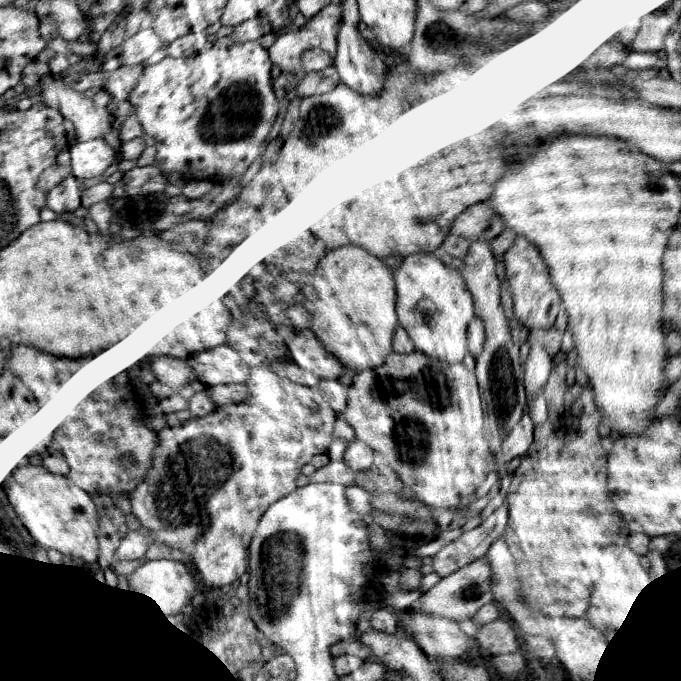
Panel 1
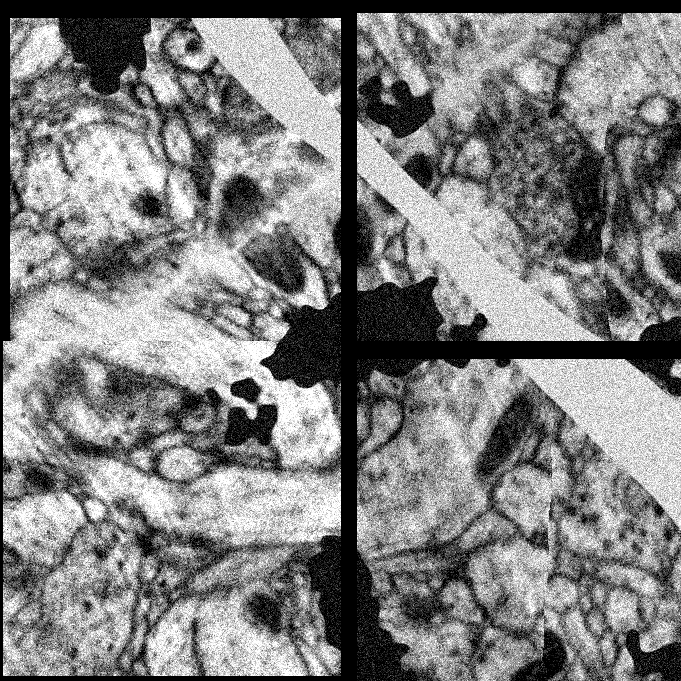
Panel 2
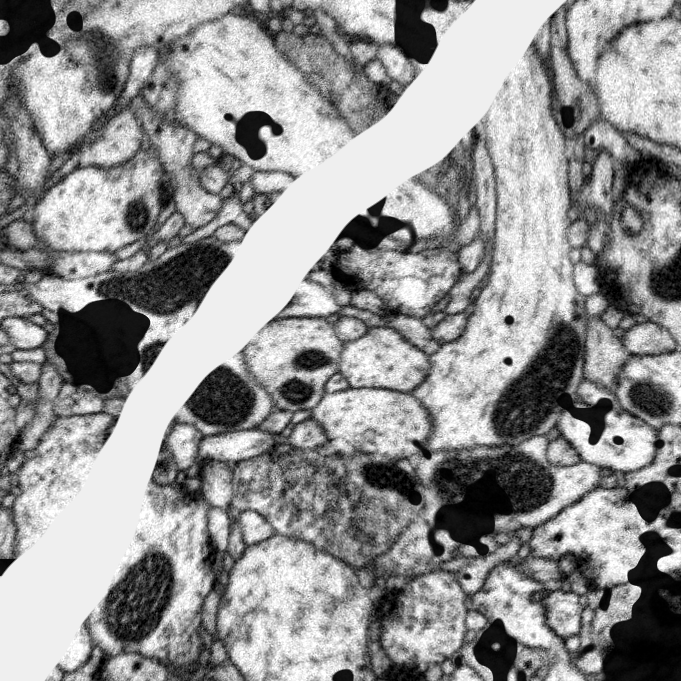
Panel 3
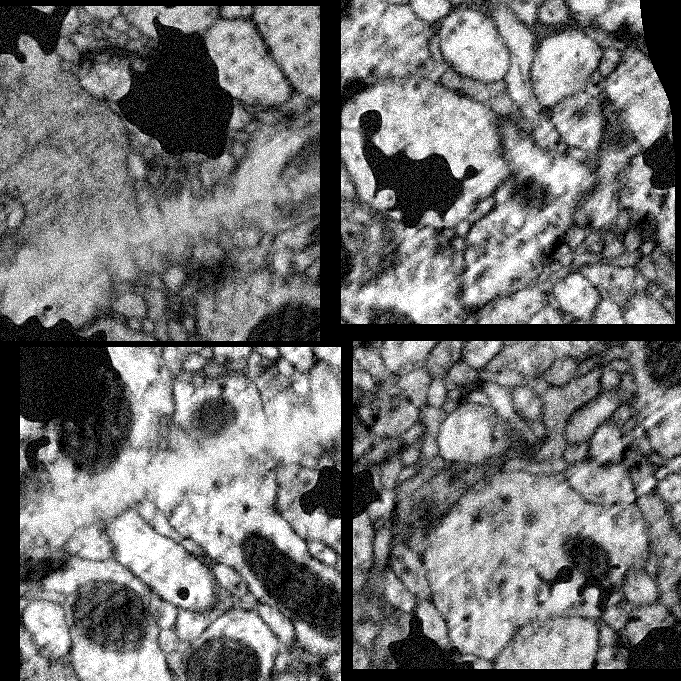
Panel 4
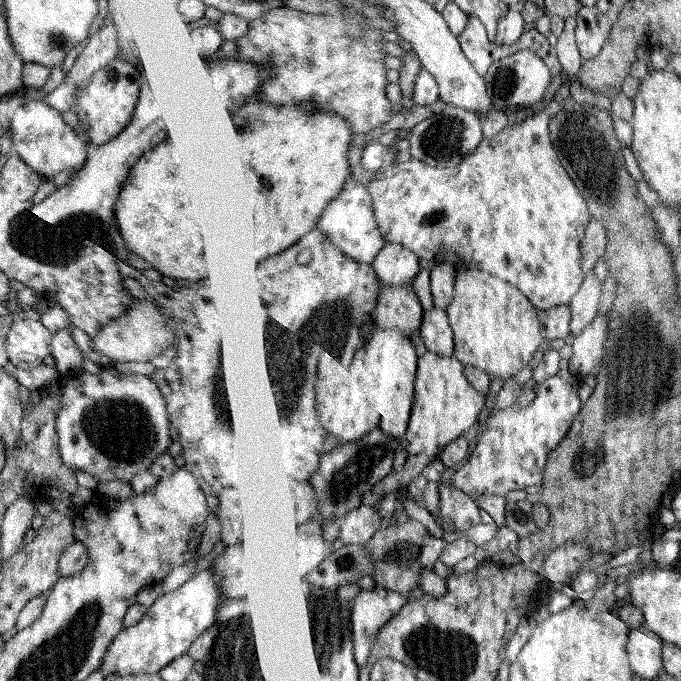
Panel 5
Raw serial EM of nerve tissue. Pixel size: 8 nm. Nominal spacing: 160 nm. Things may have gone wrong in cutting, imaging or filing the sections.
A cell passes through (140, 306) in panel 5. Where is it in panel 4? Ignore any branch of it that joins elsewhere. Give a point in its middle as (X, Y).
(519, 307)

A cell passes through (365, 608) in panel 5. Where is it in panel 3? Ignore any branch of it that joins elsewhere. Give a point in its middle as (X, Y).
(646, 340)

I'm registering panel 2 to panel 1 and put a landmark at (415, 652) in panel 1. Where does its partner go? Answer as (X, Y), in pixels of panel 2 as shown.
(170, 24)

